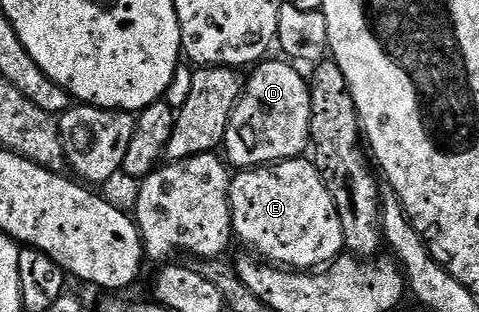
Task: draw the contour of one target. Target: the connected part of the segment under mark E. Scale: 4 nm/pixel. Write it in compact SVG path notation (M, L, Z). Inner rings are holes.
M300 156L269 166L240 169L231 178L228 192L234 237L256 250L260 259L291 272L326 267L345 250L344 219L339 218L335 207L336 195L323 183L314 161L305 159Z

